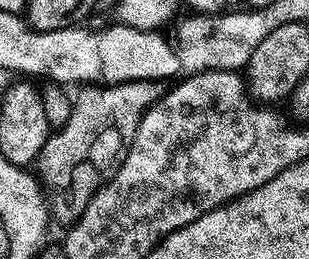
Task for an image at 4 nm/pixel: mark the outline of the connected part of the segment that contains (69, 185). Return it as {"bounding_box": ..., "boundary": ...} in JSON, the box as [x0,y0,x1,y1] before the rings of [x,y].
{"bounding_box":[35,79,163,225],"boundary":[[[144,79],[112,85],[85,85],[78,91],[81,92],[72,96],[73,112],[67,123],[50,134],[35,160],[35,174],[47,196],[49,214],[64,225],[79,221],[103,180],[108,181],[123,165],[141,119],[161,98],[163,87],[160,82]]]}

